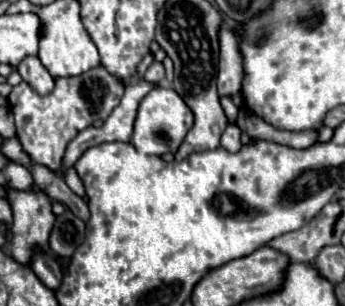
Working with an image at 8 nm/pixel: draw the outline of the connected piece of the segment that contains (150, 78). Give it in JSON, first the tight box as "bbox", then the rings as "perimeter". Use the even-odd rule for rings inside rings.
{"bbox":[142,61,164,85],"perimeter":[[[154,61],[154,63],[148,67],[148,71],[144,73],[142,79],[148,81],[148,83],[154,83],[154,85],[162,83],[162,81],[164,81],[164,65],[162,65],[160,61]]]}

